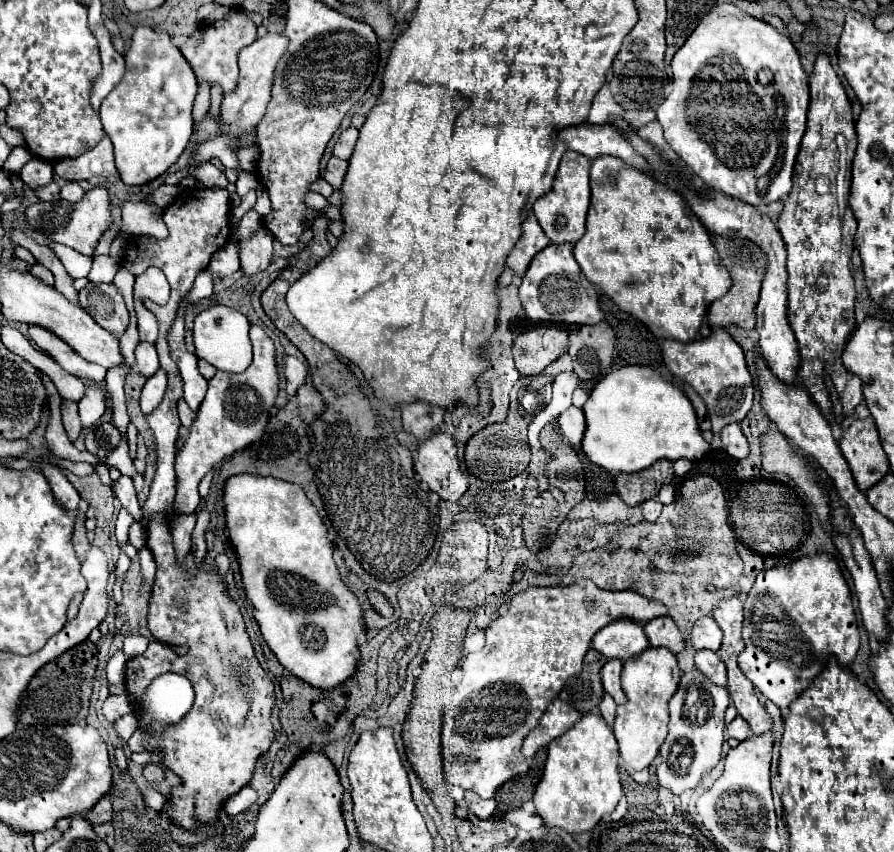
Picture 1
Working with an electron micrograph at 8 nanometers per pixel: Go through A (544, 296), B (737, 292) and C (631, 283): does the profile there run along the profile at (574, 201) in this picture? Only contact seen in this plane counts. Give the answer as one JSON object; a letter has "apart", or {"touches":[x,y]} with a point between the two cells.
{"A":{"touches":[561,243]},"B":"apart","C":{"touches":[589,203]}}

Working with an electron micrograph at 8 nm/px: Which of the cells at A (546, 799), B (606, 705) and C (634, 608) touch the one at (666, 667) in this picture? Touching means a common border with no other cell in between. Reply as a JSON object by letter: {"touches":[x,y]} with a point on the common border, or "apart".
{"A":{"touches":[616,743]},"B":{"touches":[614,715]},"C":"apart"}

